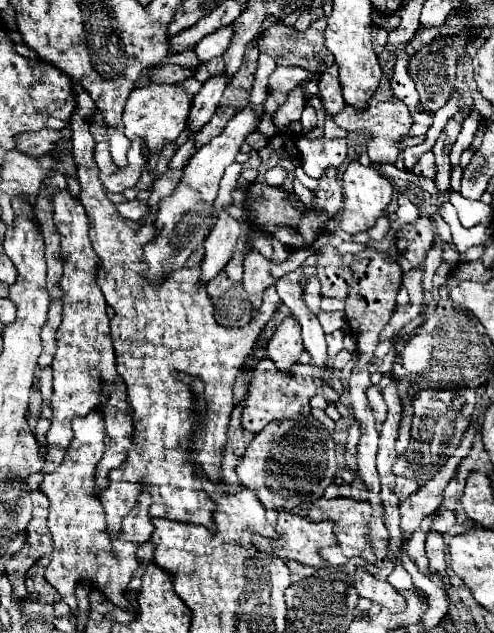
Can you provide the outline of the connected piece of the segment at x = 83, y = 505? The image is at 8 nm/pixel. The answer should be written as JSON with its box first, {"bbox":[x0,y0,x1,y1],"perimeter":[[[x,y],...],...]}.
{"bbox":[41,411,153,611],"perimeter":[[[93,411],[85,417],[73,419],[73,441],[67,449],[67,455],[63,463],[43,477],[41,491],[49,497],[49,529],[53,535],[53,555],[51,563],[45,571],[45,579],[59,591],[61,599],[77,611],[75,603],[75,585],[85,579],[93,583],[95,589],[103,591],[109,601],[123,609],[131,609],[129,601],[123,597],[123,593],[129,587],[131,573],[139,567],[139,561],[135,557],[137,545],[145,543],[149,535],[153,533],[151,517],[149,517],[149,505],[151,495],[149,489],[143,487],[137,505],[129,511],[127,523],[123,525],[123,531],[117,537],[111,537],[107,531],[107,515],[101,507],[99,497],[95,497],[95,467],[99,463],[101,451],[103,451],[103,437],[105,437],[105,415],[103,411]]]}

